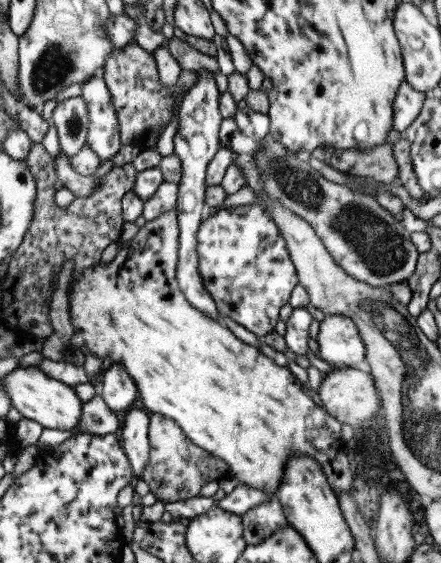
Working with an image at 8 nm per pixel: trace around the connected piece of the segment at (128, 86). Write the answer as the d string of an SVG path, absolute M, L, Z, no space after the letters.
M133 39L122 48L113 48L113 51L105 58L100 74L112 102L119 141L123 145L143 137L147 131L164 128L173 113L171 108L175 103L175 94L179 90L189 90L196 80L195 70L181 70L174 86L165 89L163 83L157 78L152 52L141 49Z

